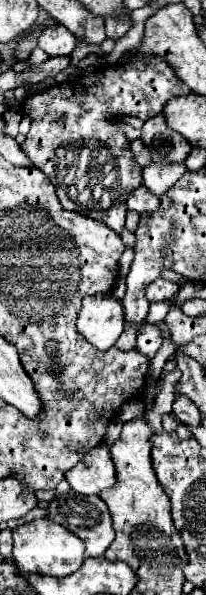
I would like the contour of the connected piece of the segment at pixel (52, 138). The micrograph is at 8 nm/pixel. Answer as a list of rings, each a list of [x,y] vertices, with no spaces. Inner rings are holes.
[[[136,55],[130,63],[124,65],[112,65],[104,69],[96,69],[92,73],[78,75],[72,81],[56,83],[54,87],[48,87],[44,91],[34,91],[30,97],[22,103],[22,113],[30,117],[30,131],[26,135],[26,141],[22,143],[22,151],[28,155],[28,159],[46,173],[48,179],[52,179],[52,185],[56,187],[56,195],[60,203],[66,209],[78,211],[82,215],[90,215],[94,219],[100,219],[114,231],[122,231],[124,217],[126,217],[126,195],[140,187],[142,183],[142,167],[134,161],[130,151],[128,137],[116,127],[118,121],[124,117],[140,117],[150,119],[158,115],[166,101],[178,95],[188,95],[190,89],[186,83],[182,83],[176,73],[160,59],[160,55]],[[168,79],[168,85],[158,81]],[[120,95],[128,97],[128,103],[120,103]]]

